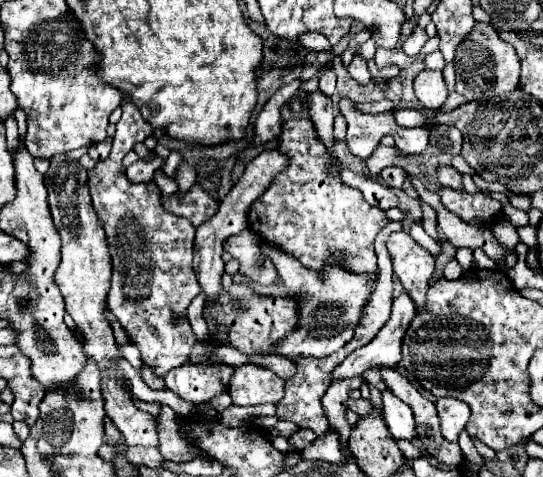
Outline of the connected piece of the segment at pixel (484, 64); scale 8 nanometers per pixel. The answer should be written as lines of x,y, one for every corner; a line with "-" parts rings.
476,22
472,34
462,40
456,48
454,58
456,70
456,92
460,92
466,100
490,100
494,96
512,92
518,88
520,80
520,58
512,44
502,42
496,34
496,28
486,22

